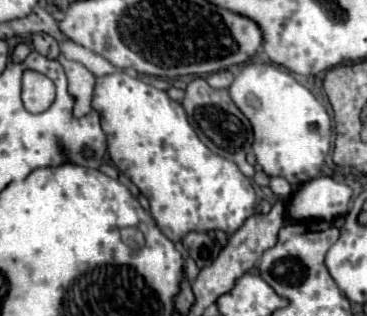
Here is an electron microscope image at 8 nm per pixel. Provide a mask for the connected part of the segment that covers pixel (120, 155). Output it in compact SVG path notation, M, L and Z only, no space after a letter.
M115 71L105 77L97 77L95 93L93 93L93 109L101 117L101 127L107 135L109 157L123 171L137 189L149 199L151 215L157 221L159 229L171 239L181 241L185 233L191 231L211 231L221 229L225 233L235 233L245 219L255 213L257 197L251 181L237 169L233 161L227 161L213 151L209 151L193 131L187 121L183 107L169 99L165 91L159 91L141 79L129 77L123 71Z

